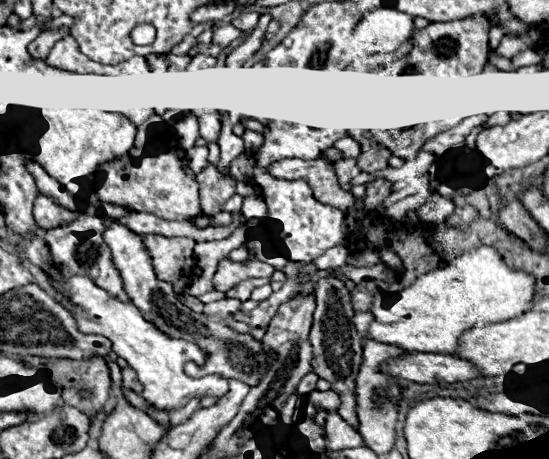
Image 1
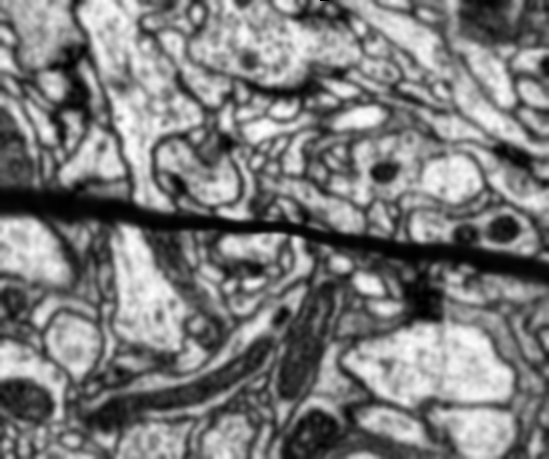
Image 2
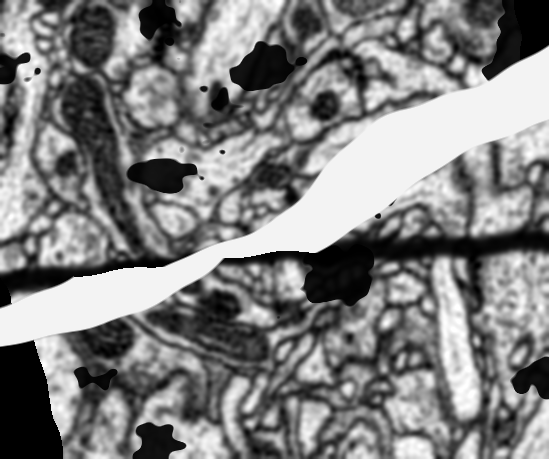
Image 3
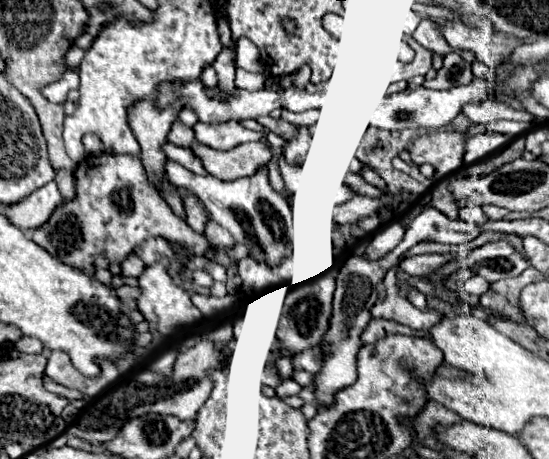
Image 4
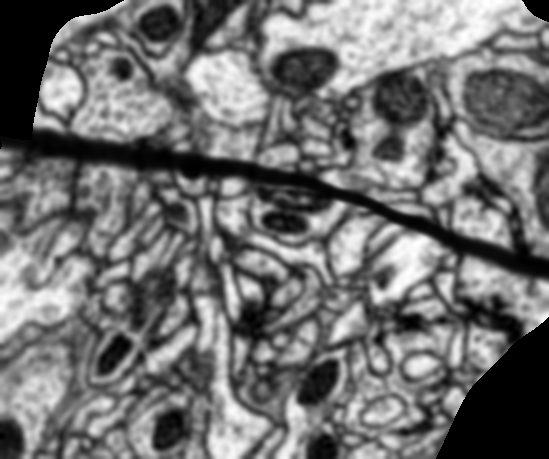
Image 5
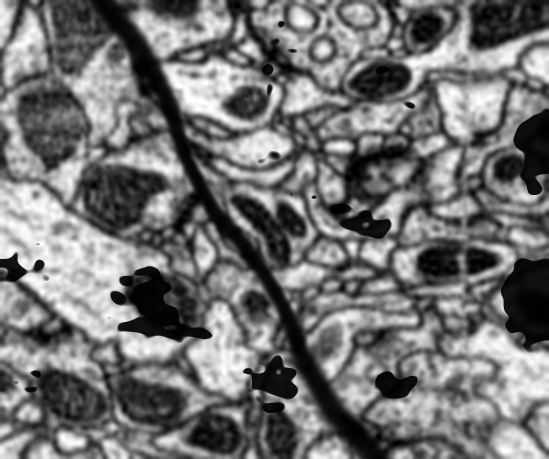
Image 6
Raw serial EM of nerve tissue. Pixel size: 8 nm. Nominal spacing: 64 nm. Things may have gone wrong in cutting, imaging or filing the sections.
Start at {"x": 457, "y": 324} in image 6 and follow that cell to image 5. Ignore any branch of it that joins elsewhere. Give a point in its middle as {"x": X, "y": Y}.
{"x": 106, "y": 274}

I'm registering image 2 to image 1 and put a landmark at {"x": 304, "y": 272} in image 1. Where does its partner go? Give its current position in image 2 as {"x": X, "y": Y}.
{"x": 305, "y": 274}

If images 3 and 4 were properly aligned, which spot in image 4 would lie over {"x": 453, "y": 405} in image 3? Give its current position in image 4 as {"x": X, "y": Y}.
{"x": 434, "y": 118}

